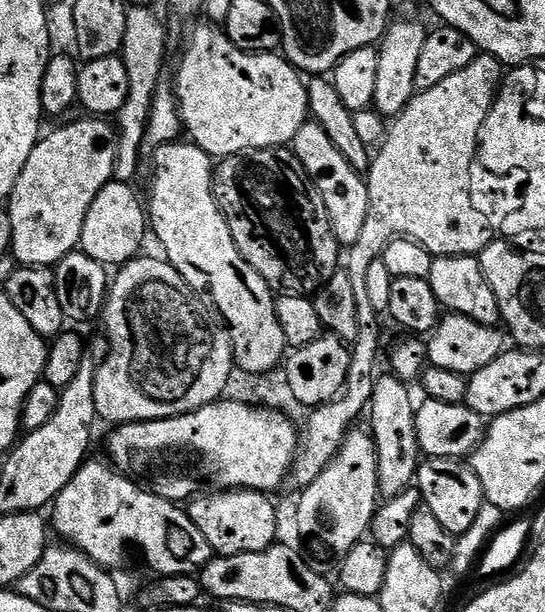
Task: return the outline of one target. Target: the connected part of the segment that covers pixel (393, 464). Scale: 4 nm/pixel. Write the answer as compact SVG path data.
M393 373L380 374L375 380L369 408L370 434L375 441L379 494L383 499L397 497L406 487L416 482L421 462L417 425L415 424L416 400L411 400L412 388L402 383Z

